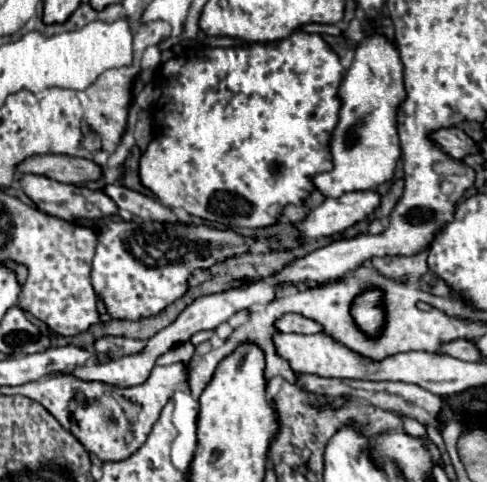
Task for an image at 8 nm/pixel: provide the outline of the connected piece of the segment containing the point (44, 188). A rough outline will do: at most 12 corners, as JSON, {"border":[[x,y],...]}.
{"border":[[46,176],[18,178],[46,214],[98,220],[118,206],[100,190]]}

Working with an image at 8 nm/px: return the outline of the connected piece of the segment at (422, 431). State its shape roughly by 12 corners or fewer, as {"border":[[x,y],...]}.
{"border":[[404,418],[406,432],[414,438],[428,440],[428,432],[416,420]]}

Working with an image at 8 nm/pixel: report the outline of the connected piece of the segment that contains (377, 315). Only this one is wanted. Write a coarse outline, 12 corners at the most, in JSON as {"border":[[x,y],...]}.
{"border":[[366,288],[350,314],[360,332],[378,338],[386,326],[384,292]]}

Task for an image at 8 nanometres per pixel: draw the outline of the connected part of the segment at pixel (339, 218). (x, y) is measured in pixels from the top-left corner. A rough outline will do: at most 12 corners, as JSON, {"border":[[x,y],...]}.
{"border":[[376,190],[326,198],[296,224],[302,240],[338,234],[380,204]]}

